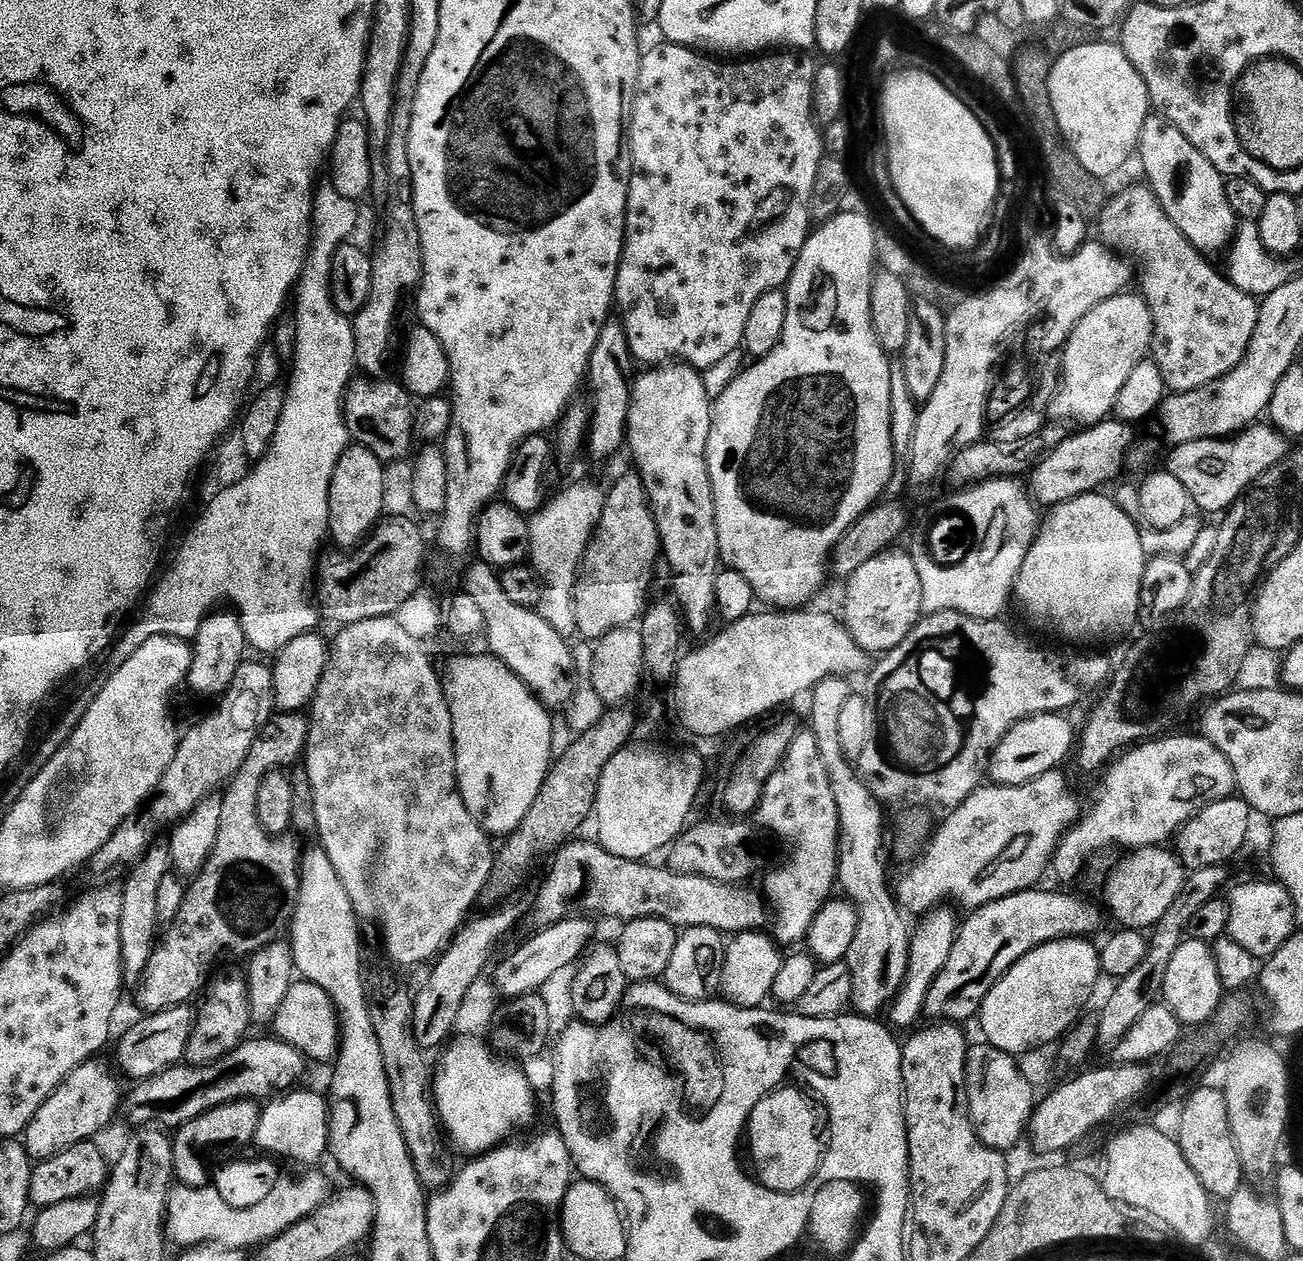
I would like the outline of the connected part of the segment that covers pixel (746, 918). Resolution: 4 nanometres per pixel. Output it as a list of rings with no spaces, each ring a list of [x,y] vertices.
[[[604,848],[600,852],[600,860],[598,860],[598,866],[594,868],[594,872],[590,872],[590,876],[586,872],[586,876],[580,878],[578,890],[568,898],[568,901],[572,906],[582,902],[586,911],[597,912],[600,916],[609,916],[612,920],[620,920],[619,922],[641,920],[647,916],[653,916],[659,920],[670,922],[680,930],[714,928],[721,934],[739,934],[763,929],[763,924],[770,920],[769,905],[766,903],[765,897],[759,891],[756,892],[751,892],[748,886],[723,884],[701,876],[680,876],[664,866],[655,868],[652,862],[618,858]]]

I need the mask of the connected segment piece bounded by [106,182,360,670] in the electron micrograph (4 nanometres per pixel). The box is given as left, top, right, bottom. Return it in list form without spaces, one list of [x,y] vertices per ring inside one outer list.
[[[330,182],[317,185],[312,197],[312,242],[308,245],[308,257],[304,260],[304,269],[300,271],[300,278],[294,289],[297,342],[290,361],[292,377],[284,392],[281,417],[278,418],[278,426],[269,443],[268,452],[257,461],[246,478],[203,505],[204,513],[193,526],[192,533],[185,538],[172,569],[155,581],[143,605],[145,608],[140,621],[111,645],[106,656],[109,669],[122,666],[122,662],[126,662],[126,658],[130,658],[130,654],[134,654],[138,646],[142,646],[142,642],[155,636],[169,636],[192,642],[198,634],[200,624],[215,609],[212,607],[223,600],[229,600],[236,607],[239,631],[243,632],[247,643],[260,652],[275,654],[294,642],[294,638],[317,627],[317,605],[308,604],[308,579],[311,576],[313,579],[320,543],[329,535],[327,498],[331,475],[350,445],[350,437],[344,425],[344,393],[353,383],[352,372],[357,371],[352,322],[334,306],[330,274],[334,254],[351,239],[359,213],[359,205],[342,197]]]

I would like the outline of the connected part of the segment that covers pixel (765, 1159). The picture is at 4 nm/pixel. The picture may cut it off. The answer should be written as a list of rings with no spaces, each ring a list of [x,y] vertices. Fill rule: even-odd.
[[[792,1084],[778,1086],[762,1096],[748,1116],[746,1125],[746,1140],[748,1136],[750,1156],[756,1170],[755,1179],[764,1188],[776,1193],[792,1193],[804,1188],[820,1167],[823,1155],[816,1140],[802,1140],[798,1136],[798,1124],[817,1127],[814,1124],[822,1118],[821,1109],[815,1099],[809,1100],[799,1087],[794,1087]]]

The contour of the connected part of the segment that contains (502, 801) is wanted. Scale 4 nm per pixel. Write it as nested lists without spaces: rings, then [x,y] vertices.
[[[491,654],[484,656],[456,656],[448,664],[448,673],[445,671],[442,676],[444,685],[444,697],[448,700],[448,709],[452,719],[452,740],[456,743],[456,786],[466,806],[466,810],[471,814],[472,821],[480,827],[483,832],[487,832],[489,837],[507,838],[512,831],[520,825],[522,818],[534,806],[534,798],[538,798],[538,790],[542,790],[544,780],[548,776],[548,770],[554,760],[552,752],[552,720],[548,717],[549,709],[537,697],[528,691],[523,679],[515,676],[503,662],[496,659]]]

